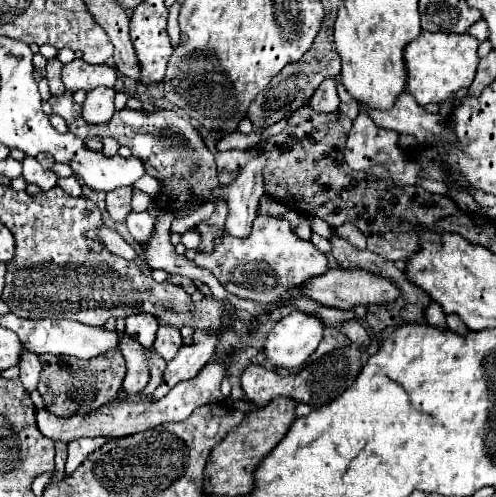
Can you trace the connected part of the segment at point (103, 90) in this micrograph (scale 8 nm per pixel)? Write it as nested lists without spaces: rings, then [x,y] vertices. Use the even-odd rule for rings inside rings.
[[[97,87],[87,93],[83,101],[83,119],[91,125],[103,125],[107,123],[115,109],[113,109],[113,99],[115,99],[115,89],[109,87]]]

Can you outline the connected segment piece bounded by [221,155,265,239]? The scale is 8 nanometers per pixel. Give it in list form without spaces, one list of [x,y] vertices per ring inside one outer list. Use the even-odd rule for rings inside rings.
[[[257,155],[231,185],[221,187],[221,197],[225,197],[229,205],[225,233],[241,239],[249,237],[257,217],[259,197],[263,195],[263,167],[265,155]]]

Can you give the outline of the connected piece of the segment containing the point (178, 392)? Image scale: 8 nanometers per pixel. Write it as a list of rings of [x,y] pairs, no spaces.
[[[207,363],[193,379],[189,381],[181,381],[179,385],[175,385],[161,401],[155,403],[133,403],[133,401],[125,401],[123,405],[103,405],[101,409],[97,409],[97,413],[87,413],[87,415],[77,415],[77,417],[57,417],[45,409],[37,411],[37,427],[41,429],[41,433],[53,441],[61,441],[61,443],[69,443],[73,439],[81,439],[81,437],[125,437],[125,435],[133,435],[137,431],[147,431],[153,429],[165,421],[183,421],[185,417],[189,417],[193,413],[193,409],[207,405],[207,403],[219,403],[225,397],[221,395],[221,381],[225,377],[225,365],[223,363]]]

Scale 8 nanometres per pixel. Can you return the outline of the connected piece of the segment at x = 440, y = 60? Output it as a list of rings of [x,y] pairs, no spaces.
[[[423,31],[417,39],[407,43],[403,51],[407,67],[407,91],[415,97],[419,105],[427,105],[427,103],[441,103],[443,99],[451,97],[457,89],[469,87],[479,63],[477,47],[479,41],[467,33],[455,35],[455,33]]]

